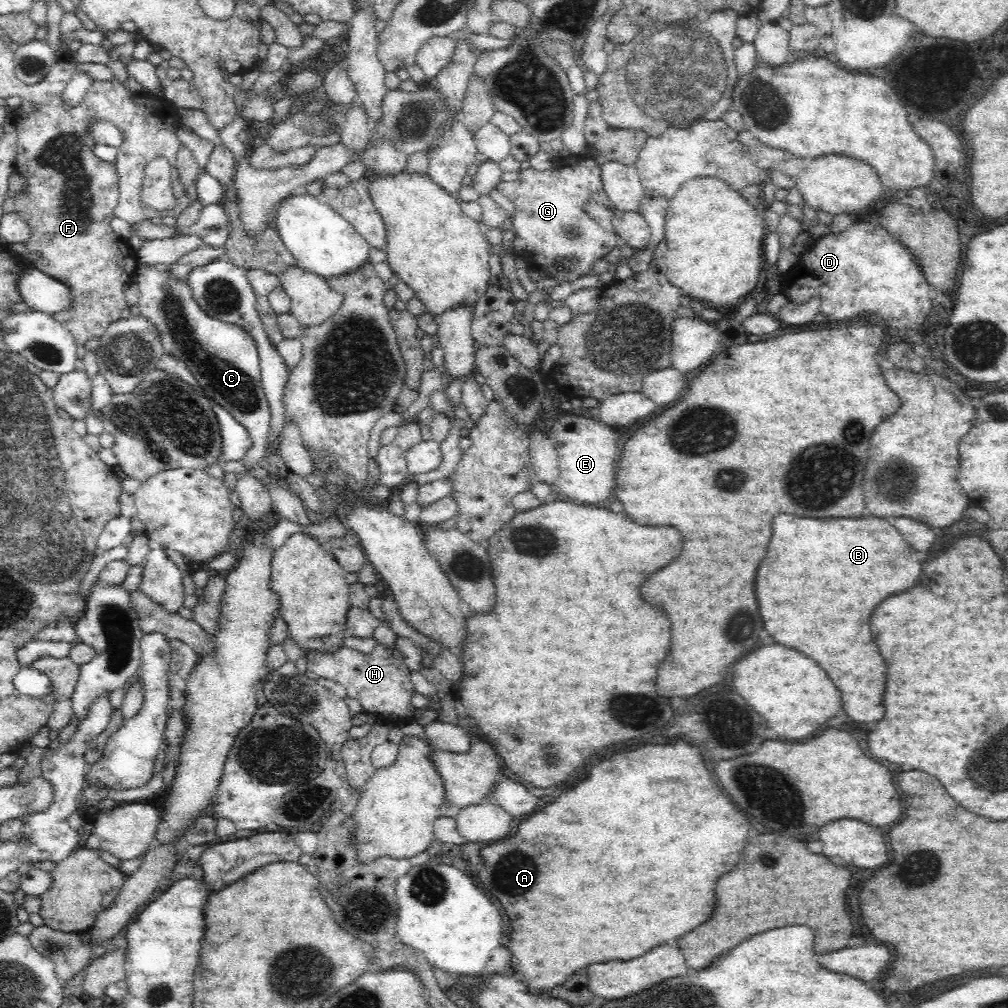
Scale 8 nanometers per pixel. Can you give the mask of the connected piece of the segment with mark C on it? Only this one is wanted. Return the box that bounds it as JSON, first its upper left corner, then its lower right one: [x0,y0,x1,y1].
[133,260,271,479]

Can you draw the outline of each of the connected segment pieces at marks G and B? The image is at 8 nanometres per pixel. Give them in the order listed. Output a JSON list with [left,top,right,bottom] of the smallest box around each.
[[496,157,619,284],[756,514,922,722]]

